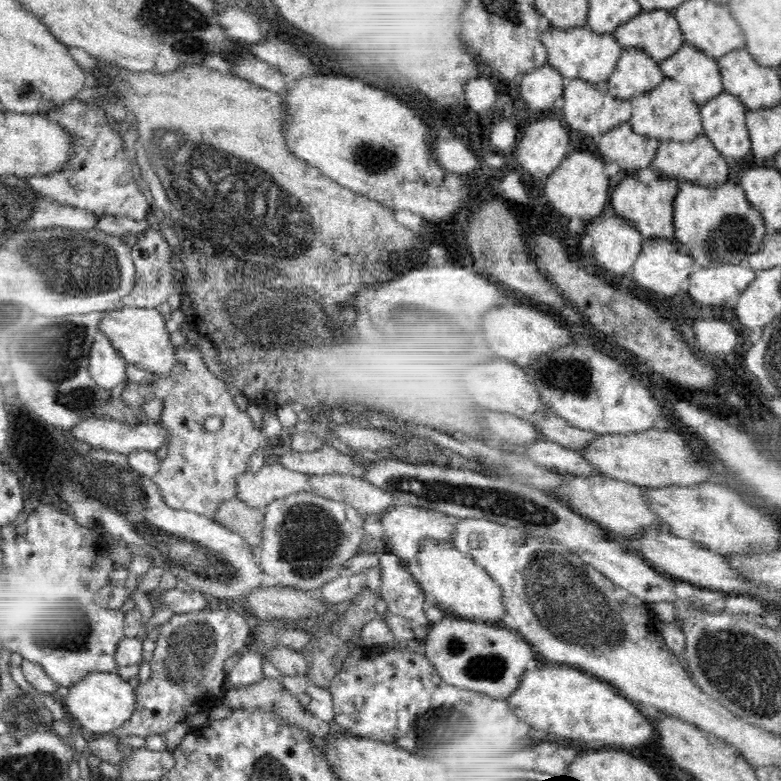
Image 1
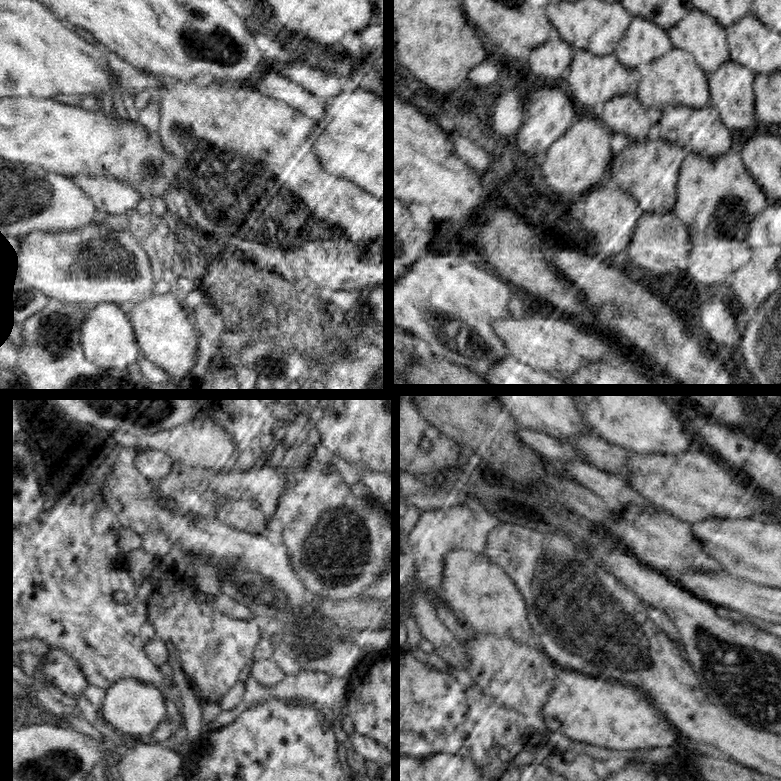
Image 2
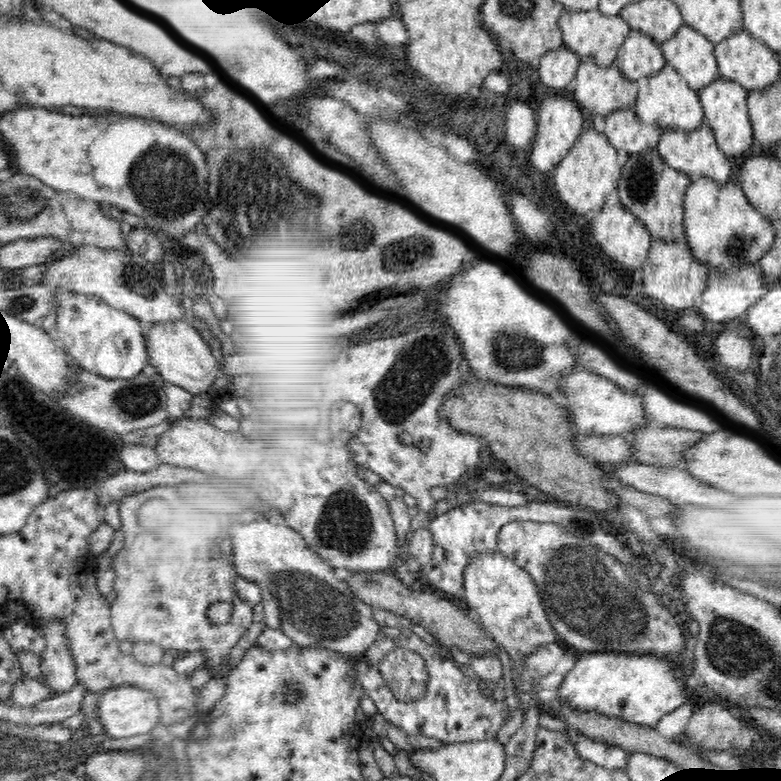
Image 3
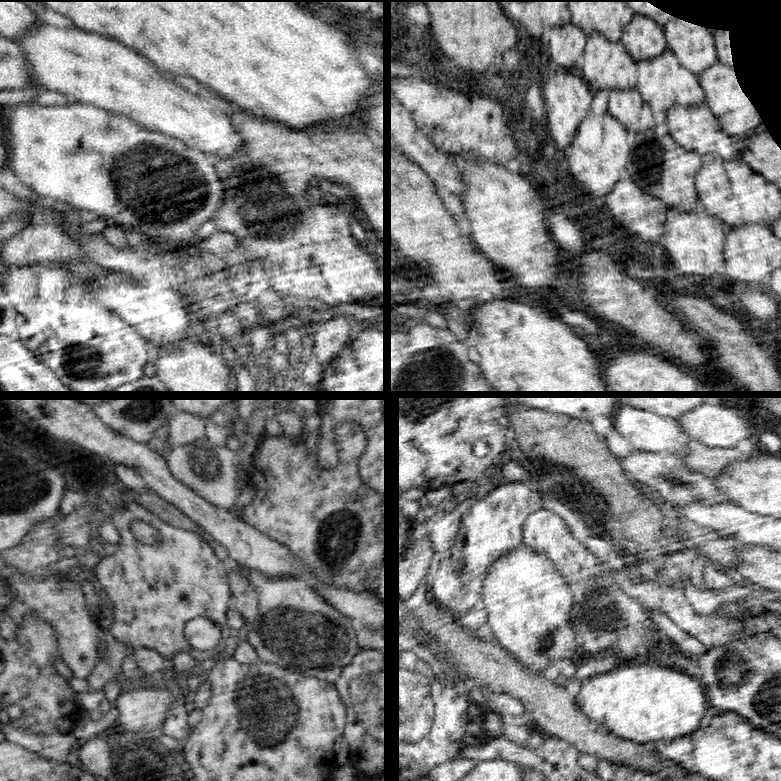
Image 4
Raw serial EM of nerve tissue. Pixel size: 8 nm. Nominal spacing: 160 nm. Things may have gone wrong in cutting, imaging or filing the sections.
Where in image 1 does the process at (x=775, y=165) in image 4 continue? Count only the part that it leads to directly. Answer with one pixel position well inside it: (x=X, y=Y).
(x=775, y=195)

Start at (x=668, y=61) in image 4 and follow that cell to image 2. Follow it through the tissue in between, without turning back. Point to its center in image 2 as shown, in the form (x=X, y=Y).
(x=674, y=79)

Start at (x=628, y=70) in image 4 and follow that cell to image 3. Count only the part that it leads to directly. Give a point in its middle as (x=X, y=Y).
(x=601, y=91)

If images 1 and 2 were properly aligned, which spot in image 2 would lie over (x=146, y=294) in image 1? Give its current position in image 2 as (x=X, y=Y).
(x=147, y=280)

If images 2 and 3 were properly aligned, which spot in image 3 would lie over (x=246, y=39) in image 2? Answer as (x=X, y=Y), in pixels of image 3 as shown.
(x=241, y=47)

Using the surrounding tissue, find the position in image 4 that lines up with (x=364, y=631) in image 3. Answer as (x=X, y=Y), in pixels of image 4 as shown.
(x=339, y=658)

